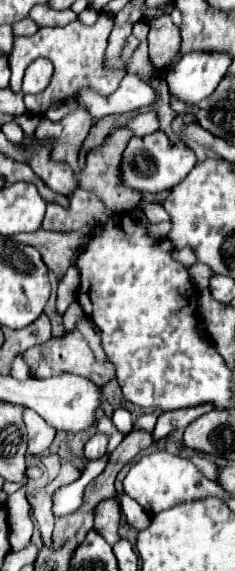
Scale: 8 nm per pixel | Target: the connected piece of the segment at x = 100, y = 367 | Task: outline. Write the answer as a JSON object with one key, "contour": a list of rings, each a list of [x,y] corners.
{"contour":[[[77,330],[73,334],[67,334],[61,340],[51,338],[51,340],[39,344],[39,346],[33,346],[23,356],[25,356],[25,362],[31,368],[31,376],[35,376],[35,378],[49,378],[51,376],[65,374],[65,372],[71,372],[71,374],[86,378],[91,378],[92,376],[92,381],[100,387],[103,387],[113,378],[113,368],[111,368],[113,364],[109,360],[105,360],[103,364],[97,362],[95,356],[93,356],[93,352],[91,352],[91,348],[89,348],[89,344],[85,342],[85,338]]]}

